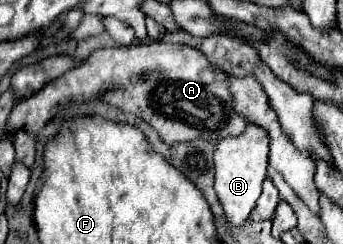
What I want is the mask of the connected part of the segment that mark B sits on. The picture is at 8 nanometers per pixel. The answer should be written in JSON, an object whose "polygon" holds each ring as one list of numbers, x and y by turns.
{"polygon":[[249,123,245,133,239,137,227,137,221,139,215,149,215,193,219,197,219,203,223,207,225,219,231,225,243,225,253,211,259,195,261,195,261,183,265,181,265,169,267,169,267,157,269,157,269,135,263,127]]}

